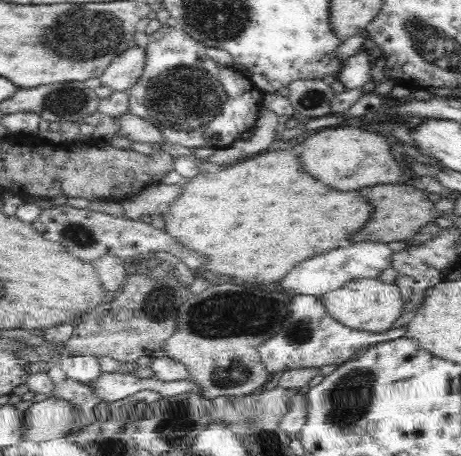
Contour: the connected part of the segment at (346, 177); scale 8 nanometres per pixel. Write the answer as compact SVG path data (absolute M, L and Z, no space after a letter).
M349 124L344 127L328 127L298 145L298 157L304 173L328 184L330 188L350 192L376 184L398 184L402 180L402 166L396 162L390 146L381 133L370 125Z

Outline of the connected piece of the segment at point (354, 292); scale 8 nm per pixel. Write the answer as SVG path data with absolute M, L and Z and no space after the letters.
M360 278L326 292L320 299L327 313L344 326L352 330L383 333L392 329L393 322L404 314L400 294L394 284L386 284L379 278Z

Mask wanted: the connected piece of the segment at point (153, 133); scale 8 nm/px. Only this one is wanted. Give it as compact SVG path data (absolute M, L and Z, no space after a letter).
M130 112L118 116L117 124L119 124L118 135L132 140L133 143L149 144L150 146L159 144L160 147L167 143L154 124Z

